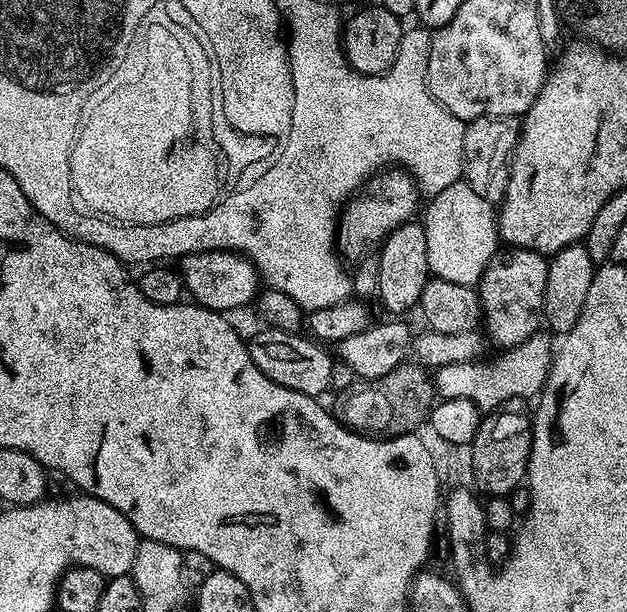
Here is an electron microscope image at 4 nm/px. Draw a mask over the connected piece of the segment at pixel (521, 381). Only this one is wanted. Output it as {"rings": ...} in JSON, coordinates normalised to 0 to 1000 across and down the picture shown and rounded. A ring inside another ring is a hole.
{"rings":[[[860,541],[847,547],[836,560],[829,560],[821,570],[805,572],[789,590],[764,587],[746,593],[715,593],[715,600],[702,600],[691,611],[689,621],[697,647],[705,652],[746,652],[759,658],[759,665],[770,672],[793,672],[812,663],[815,657],[825,657],[836,649],[856,650],[871,631],[871,621],[877,611],[877,596],[884,592],[885,565],[877,565],[879,552],[869,542]]]}

